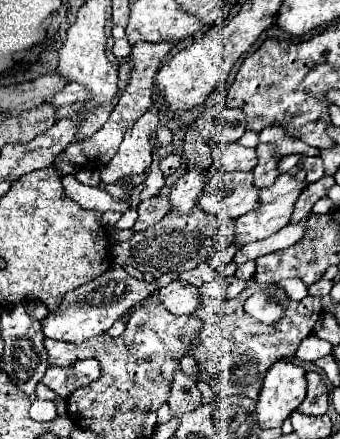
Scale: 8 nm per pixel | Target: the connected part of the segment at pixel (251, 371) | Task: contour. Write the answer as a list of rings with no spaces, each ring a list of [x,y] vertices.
[[[308,295],[298,303],[281,303],[286,308],[286,314],[280,318],[278,324],[266,326],[244,312],[242,300],[220,302],[203,296],[198,310],[192,314],[194,318],[202,320],[202,328],[198,334],[198,344],[194,344],[190,350],[190,356],[196,358],[196,362],[200,362],[200,380],[208,382],[218,398],[238,394],[256,400],[270,366],[278,358],[294,356],[298,344],[312,334],[314,324],[320,320],[324,312],[320,298]]]

